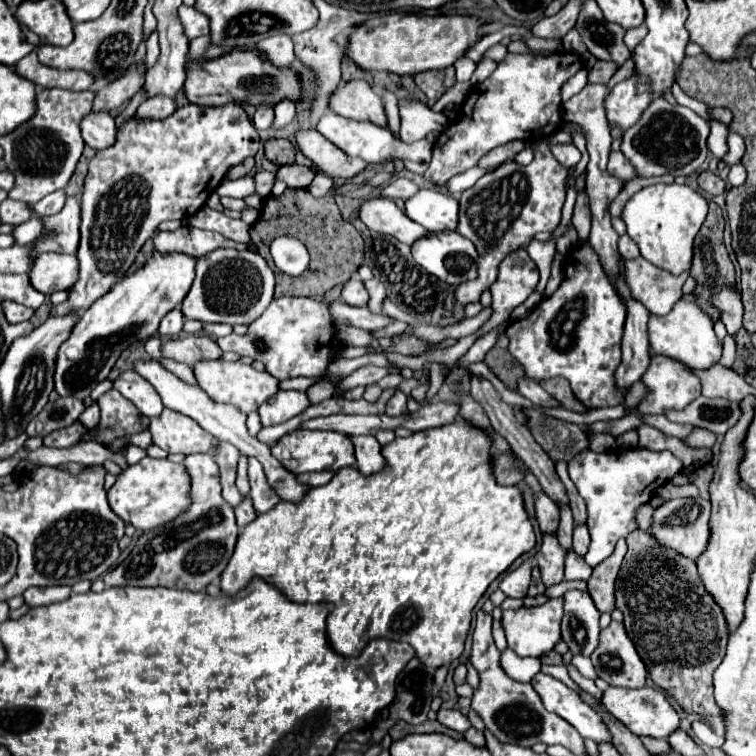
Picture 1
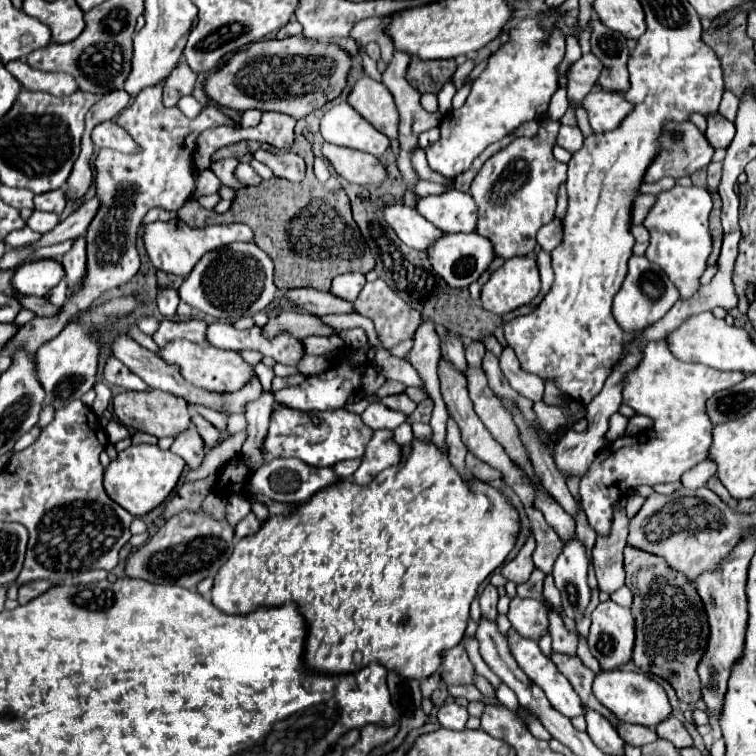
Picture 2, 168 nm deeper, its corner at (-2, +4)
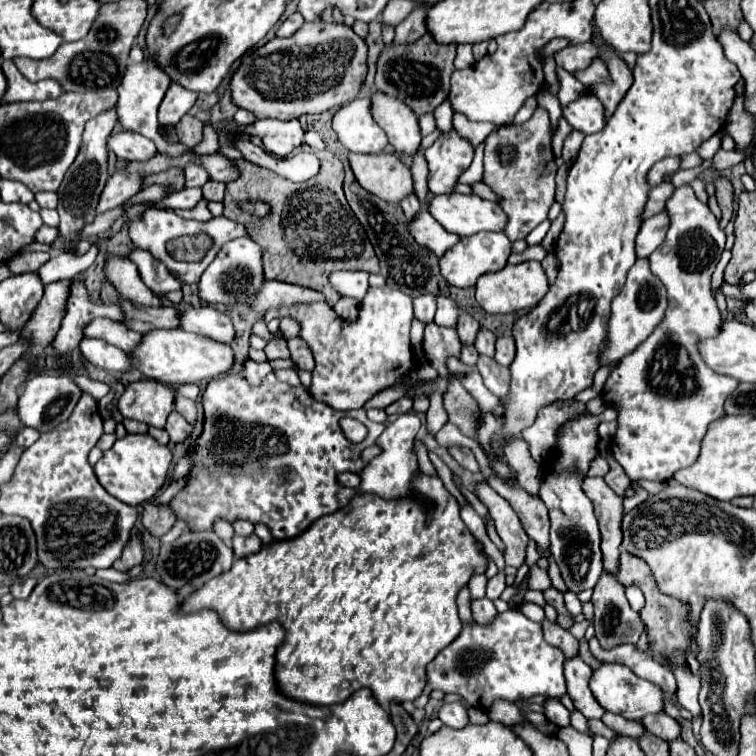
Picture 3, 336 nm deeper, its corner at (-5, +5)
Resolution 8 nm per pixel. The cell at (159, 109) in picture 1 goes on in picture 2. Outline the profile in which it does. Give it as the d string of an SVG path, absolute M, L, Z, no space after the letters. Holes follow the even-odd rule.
M180 61L164 83L164 105L174 107L180 97L190 95L194 89L194 81L196 81L196 75L192 75L192 71L184 67L184 61Z

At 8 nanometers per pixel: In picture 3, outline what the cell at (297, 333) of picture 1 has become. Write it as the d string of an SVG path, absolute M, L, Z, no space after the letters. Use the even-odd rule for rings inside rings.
M213 306L191 308L187 312L181 312L181 328L193 334L207 336L217 342L225 342L225 344L235 340L235 328L229 316L219 312Z

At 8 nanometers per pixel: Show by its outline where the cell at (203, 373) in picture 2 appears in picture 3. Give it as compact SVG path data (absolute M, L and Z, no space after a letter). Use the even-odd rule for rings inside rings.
M153 330L143 336L143 342L131 354L131 362L133 368L143 372L147 378L179 386L229 374L235 364L235 354L229 344L221 344L199 334L191 334L185 330Z

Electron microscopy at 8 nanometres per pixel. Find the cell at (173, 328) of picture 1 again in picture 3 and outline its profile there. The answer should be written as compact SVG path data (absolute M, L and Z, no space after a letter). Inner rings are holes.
M137 248L131 252L131 260L137 264L145 286L149 290L153 290L157 296L165 296L167 292L181 290L179 280L159 260L155 260L149 252L143 252Z

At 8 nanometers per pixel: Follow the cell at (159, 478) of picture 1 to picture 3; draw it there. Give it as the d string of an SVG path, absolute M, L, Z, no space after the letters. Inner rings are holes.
M127 434L125 438L117 440L113 448L103 452L103 458L95 464L95 474L111 496L125 504L139 506L151 500L161 490L161 486L167 480L171 462L173 462L171 450L155 442L155 438L151 438L149 434Z

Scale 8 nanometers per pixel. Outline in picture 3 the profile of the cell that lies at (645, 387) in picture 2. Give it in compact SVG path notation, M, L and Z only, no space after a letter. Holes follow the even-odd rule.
M691 186L675 188L673 196L667 200L665 212L671 220L669 230L667 230L667 240L663 248L657 248L649 256L651 272L659 276L667 288L669 306L667 306L665 320L651 332L647 342L641 342L637 350L627 354L627 358L619 360L617 368L611 372L603 388L603 400L619 412L619 418L617 418L619 428L611 444L613 454L631 480L665 482L673 478L675 470L691 466L695 458L699 458L701 440L707 432L707 426L725 414L723 402L739 384L735 382L735 378L717 374L709 366L705 366L705 362L699 358L699 352L695 348L695 342L699 338L715 336L723 320L719 314L717 302L711 294L711 274L725 248L725 232L719 228L719 222L715 214L709 210L709 206L703 204L695 196Z

